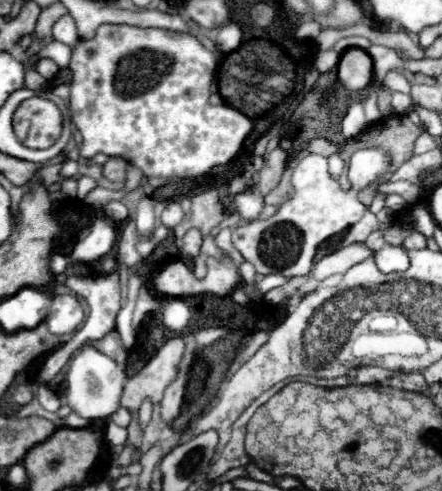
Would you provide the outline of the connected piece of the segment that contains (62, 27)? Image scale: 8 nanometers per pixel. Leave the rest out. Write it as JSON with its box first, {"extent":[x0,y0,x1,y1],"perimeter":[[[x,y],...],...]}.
{"extent":[53,16,79,48],"perimeter":[[[63,16],[63,18],[59,18],[59,20],[55,22],[55,26],[53,26],[53,38],[55,38],[57,42],[63,42],[63,44],[71,46],[71,48],[79,42],[77,26],[75,26],[75,22],[71,20],[71,16]]]}

